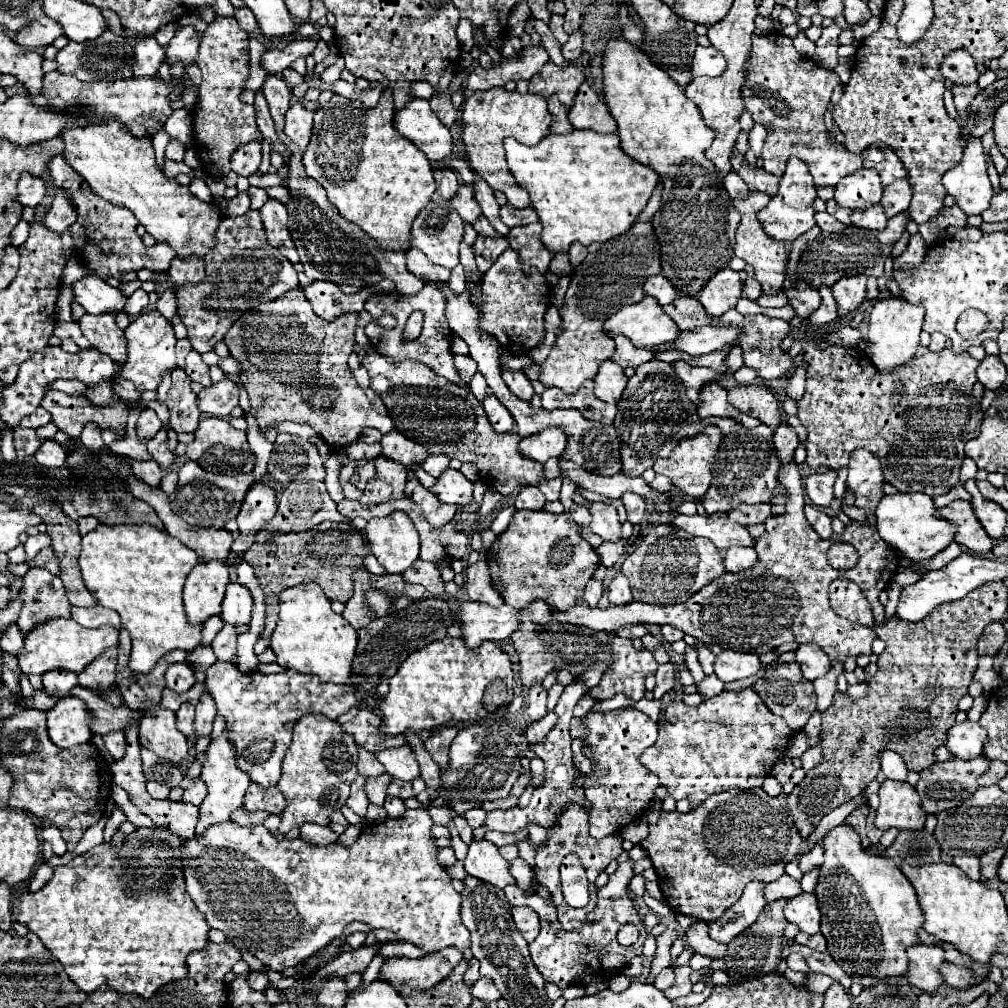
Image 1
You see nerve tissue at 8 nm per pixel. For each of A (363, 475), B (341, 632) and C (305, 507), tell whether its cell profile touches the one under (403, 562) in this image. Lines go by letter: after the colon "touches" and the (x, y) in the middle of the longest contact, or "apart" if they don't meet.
A: apart
B: apart
C: touches (373, 553)

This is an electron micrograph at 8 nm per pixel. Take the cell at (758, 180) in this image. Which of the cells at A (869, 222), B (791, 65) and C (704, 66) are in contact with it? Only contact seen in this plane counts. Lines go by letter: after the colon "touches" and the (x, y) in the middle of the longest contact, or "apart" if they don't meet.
A: apart
B: touches (770, 172)
C: apart

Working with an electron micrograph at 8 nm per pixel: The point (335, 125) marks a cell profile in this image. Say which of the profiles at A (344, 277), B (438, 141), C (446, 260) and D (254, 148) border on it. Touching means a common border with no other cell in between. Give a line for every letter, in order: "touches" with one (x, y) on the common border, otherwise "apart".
A: touches (340, 213)
B: touches (408, 139)
C: touches (422, 209)
D: apart

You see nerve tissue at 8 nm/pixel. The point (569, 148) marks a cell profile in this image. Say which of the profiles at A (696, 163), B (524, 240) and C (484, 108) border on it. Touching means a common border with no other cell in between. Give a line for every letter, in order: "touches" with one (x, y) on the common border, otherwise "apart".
A: touches (635, 159)
B: touches (542, 241)
C: touches (507, 163)

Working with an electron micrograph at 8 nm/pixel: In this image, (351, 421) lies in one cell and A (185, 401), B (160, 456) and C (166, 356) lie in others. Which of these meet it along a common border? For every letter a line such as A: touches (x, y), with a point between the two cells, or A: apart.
A: apart
B: apart
C: apart

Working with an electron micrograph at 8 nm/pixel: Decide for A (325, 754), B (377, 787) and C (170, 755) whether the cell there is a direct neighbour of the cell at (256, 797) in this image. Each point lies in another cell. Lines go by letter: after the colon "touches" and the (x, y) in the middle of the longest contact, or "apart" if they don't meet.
A: touches (284, 799)
B: apart
C: apart

